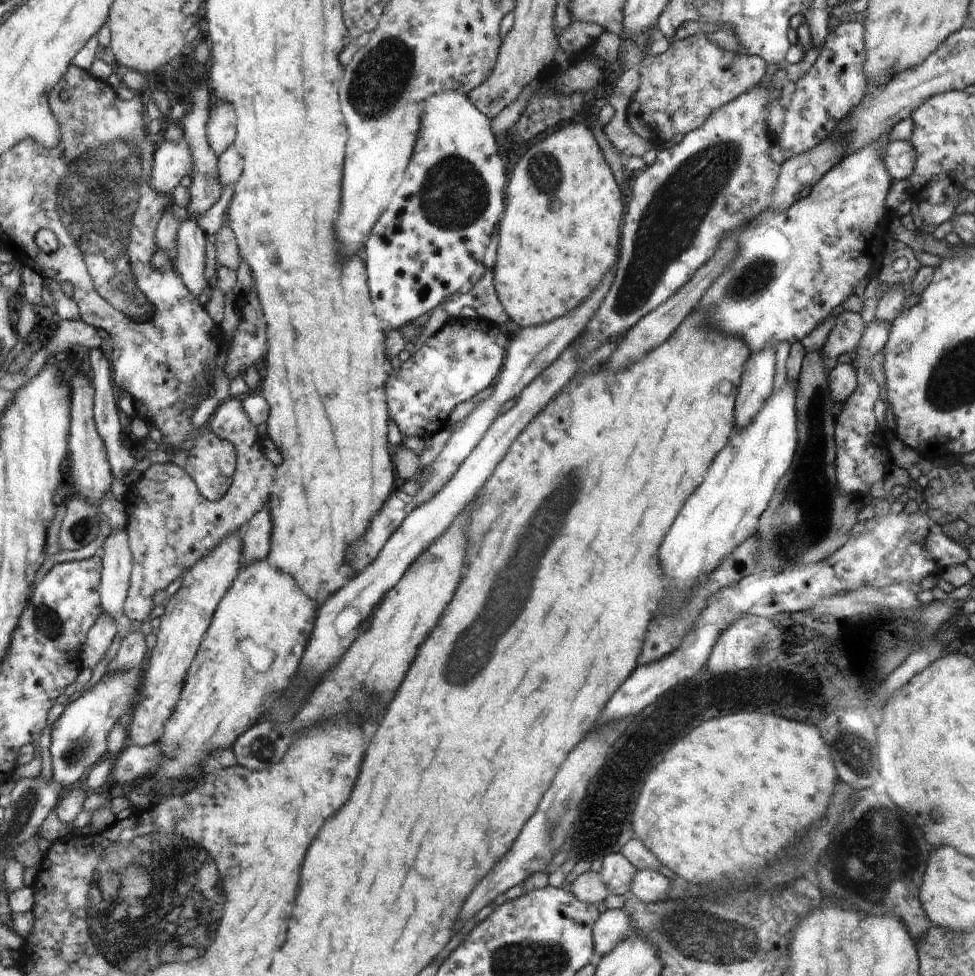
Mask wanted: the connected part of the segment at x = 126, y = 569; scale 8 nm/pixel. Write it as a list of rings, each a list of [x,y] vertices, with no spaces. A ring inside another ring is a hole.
[[[113,532],[105,541],[101,555],[104,560],[100,587],[103,608],[106,614],[123,623],[126,620],[126,602],[135,567],[130,532]]]

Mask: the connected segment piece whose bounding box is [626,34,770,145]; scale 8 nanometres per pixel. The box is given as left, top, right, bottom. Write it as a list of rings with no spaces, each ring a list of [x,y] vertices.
[[[695,34],[681,40],[674,38],[666,52],[646,55],[636,67],[640,72],[641,83],[628,103],[626,120],[634,134],[656,144],[663,144],[678,134],[684,136],[702,127],[718,108],[759,86],[767,78],[769,67],[770,64],[758,55],[721,49],[707,34]]]

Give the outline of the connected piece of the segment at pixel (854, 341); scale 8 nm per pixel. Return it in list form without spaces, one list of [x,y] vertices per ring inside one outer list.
[[[854,308],[837,316],[834,328],[826,339],[826,344],[820,350],[828,371],[838,364],[838,358],[842,354],[852,354],[860,346],[865,330],[866,322],[860,312],[854,312]]]

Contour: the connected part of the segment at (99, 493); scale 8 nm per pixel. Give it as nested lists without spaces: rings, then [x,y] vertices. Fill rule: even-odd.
[[[76,374],[74,380],[71,381],[72,392],[72,408],[73,423],[71,428],[71,452],[72,475],[70,480],[74,482],[77,489],[77,495],[82,496],[84,500],[90,500],[94,506],[100,508],[102,500],[106,498],[106,494],[112,490],[114,484],[113,466],[110,462],[110,455],[106,440],[102,438],[100,429],[95,416],[96,404],[96,387],[95,381],[88,380],[82,374]]]

